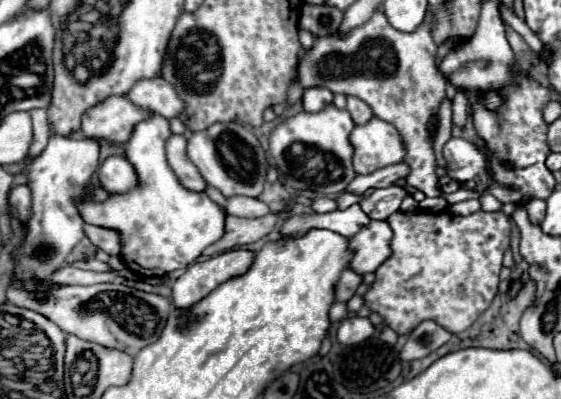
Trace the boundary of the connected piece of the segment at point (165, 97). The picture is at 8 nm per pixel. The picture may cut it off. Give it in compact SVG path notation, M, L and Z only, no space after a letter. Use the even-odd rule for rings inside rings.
M153 77L153 79L141 79L129 93L127 93L129 101L133 101L133 105L151 111L151 113L159 113L165 119L177 117L183 111L183 101L179 99L179 95L175 93L175 89L163 79L163 77Z

